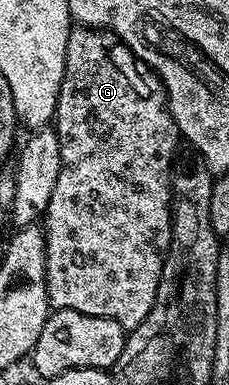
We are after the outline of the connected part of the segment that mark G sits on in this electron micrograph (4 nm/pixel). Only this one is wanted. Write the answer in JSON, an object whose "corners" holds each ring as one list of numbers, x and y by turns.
{"corners":[[74,25,69,32,67,56,65,57,65,79,59,88,59,100,55,115,55,129,61,149,61,171,55,180,55,192,51,192,51,204,47,204,43,229,45,231,45,283,49,293,49,304,53,310,74,310,87,316,103,316,120,324,126,332,143,324,151,304,155,304,155,292,165,263,165,253,173,239,173,215,171,213,171,175,175,170,173,149,179,143,177,125,169,111,165,85,157,73,149,69,146,62,139,62,122,42,109,30,94,30,92,26]]}

